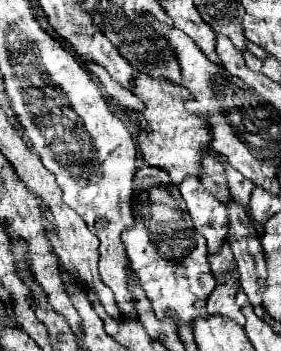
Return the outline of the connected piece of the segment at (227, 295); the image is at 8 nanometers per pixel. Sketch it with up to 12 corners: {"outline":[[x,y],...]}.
{"outline":[[239,270],[215,276],[207,312],[223,314],[243,326],[235,302],[241,288]]}

